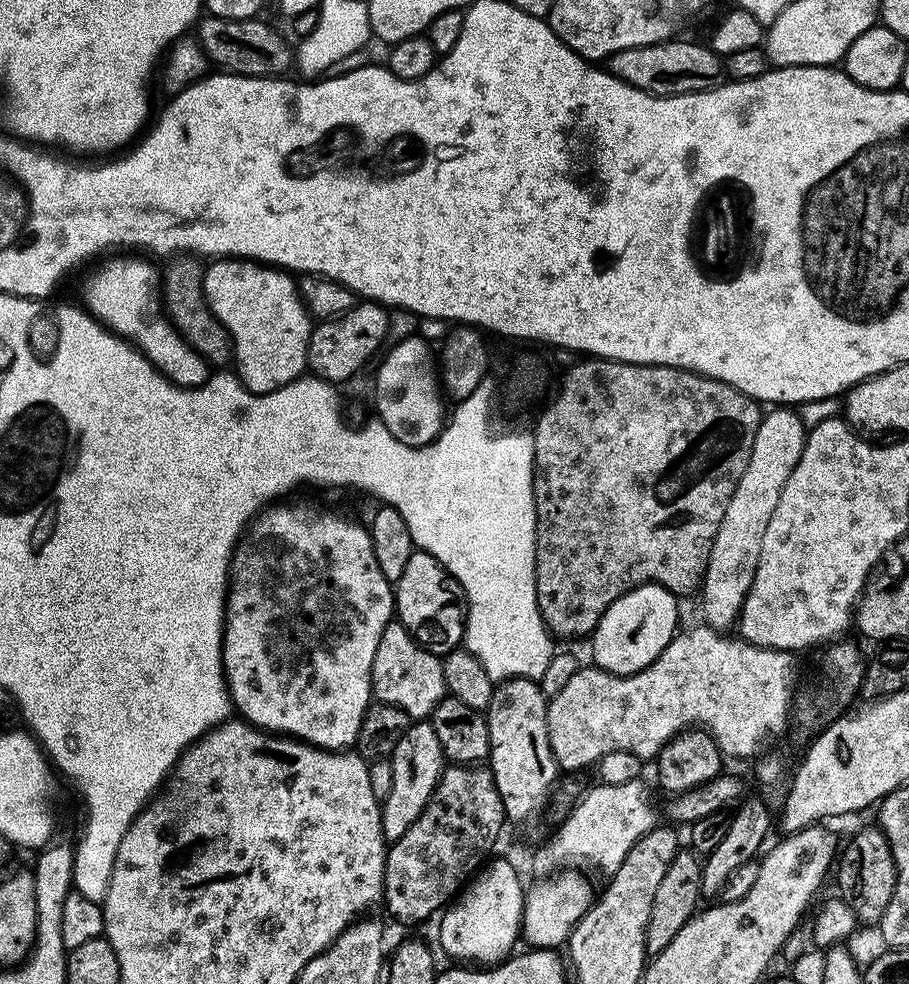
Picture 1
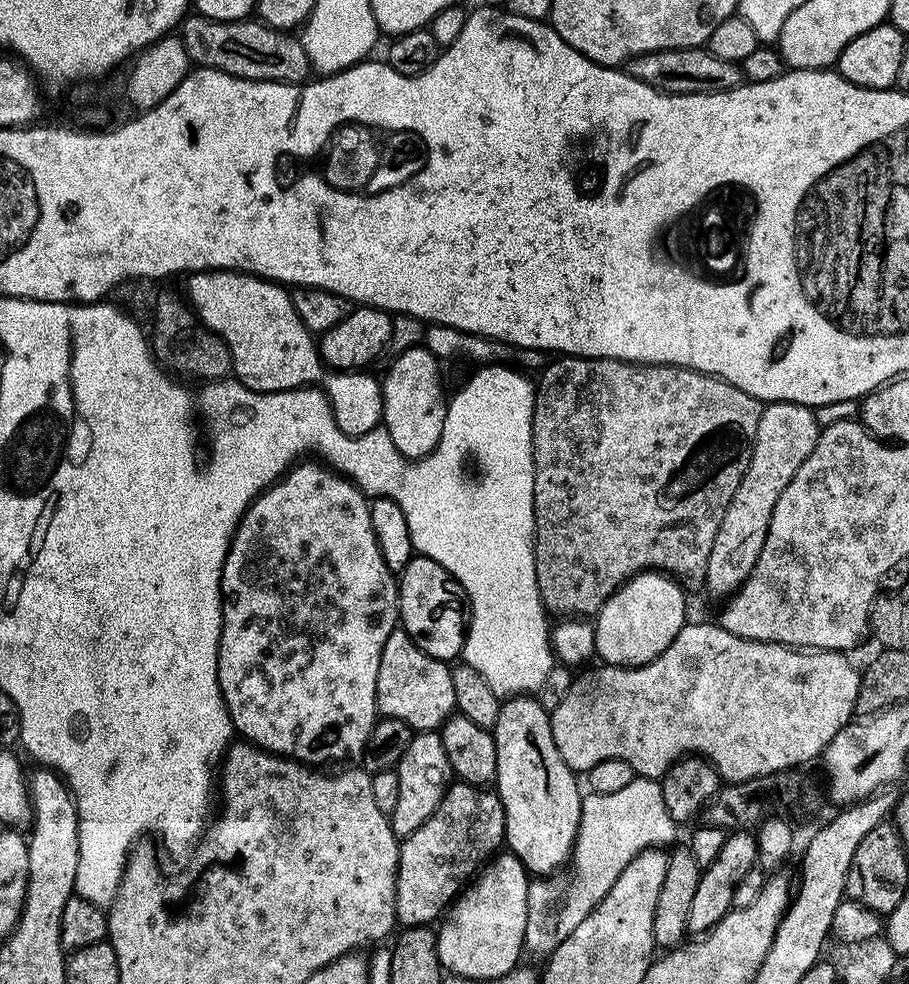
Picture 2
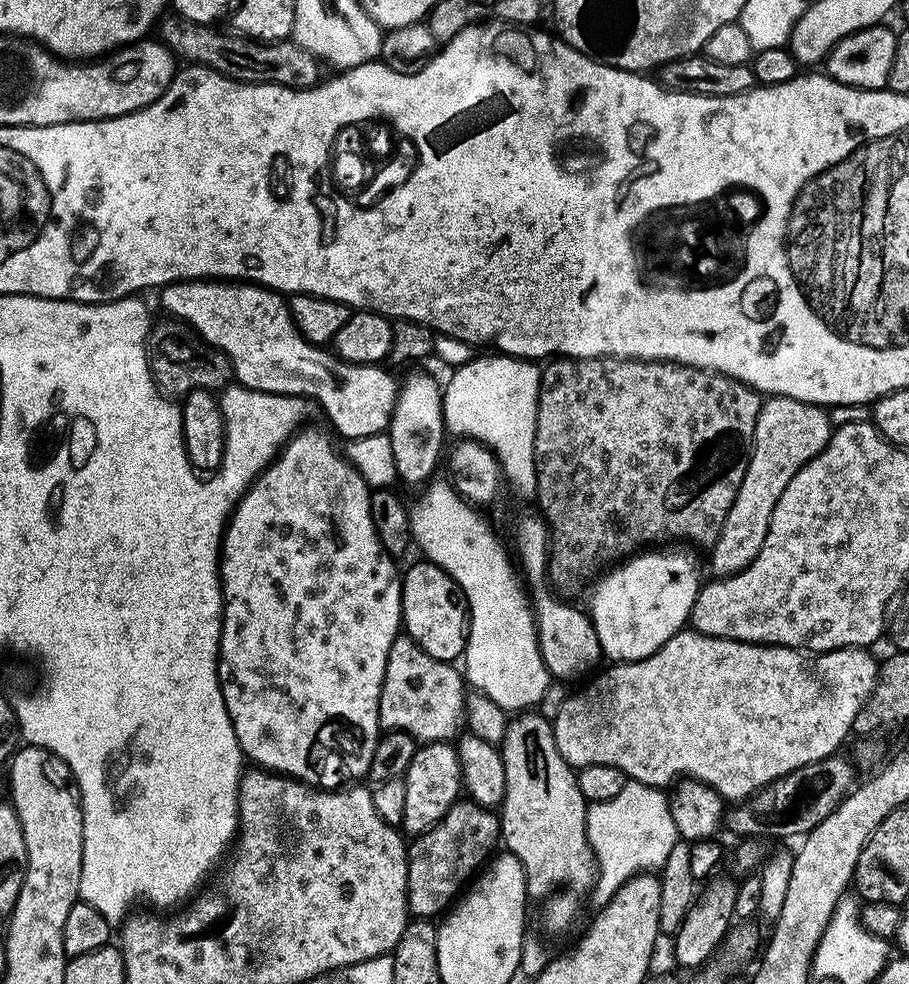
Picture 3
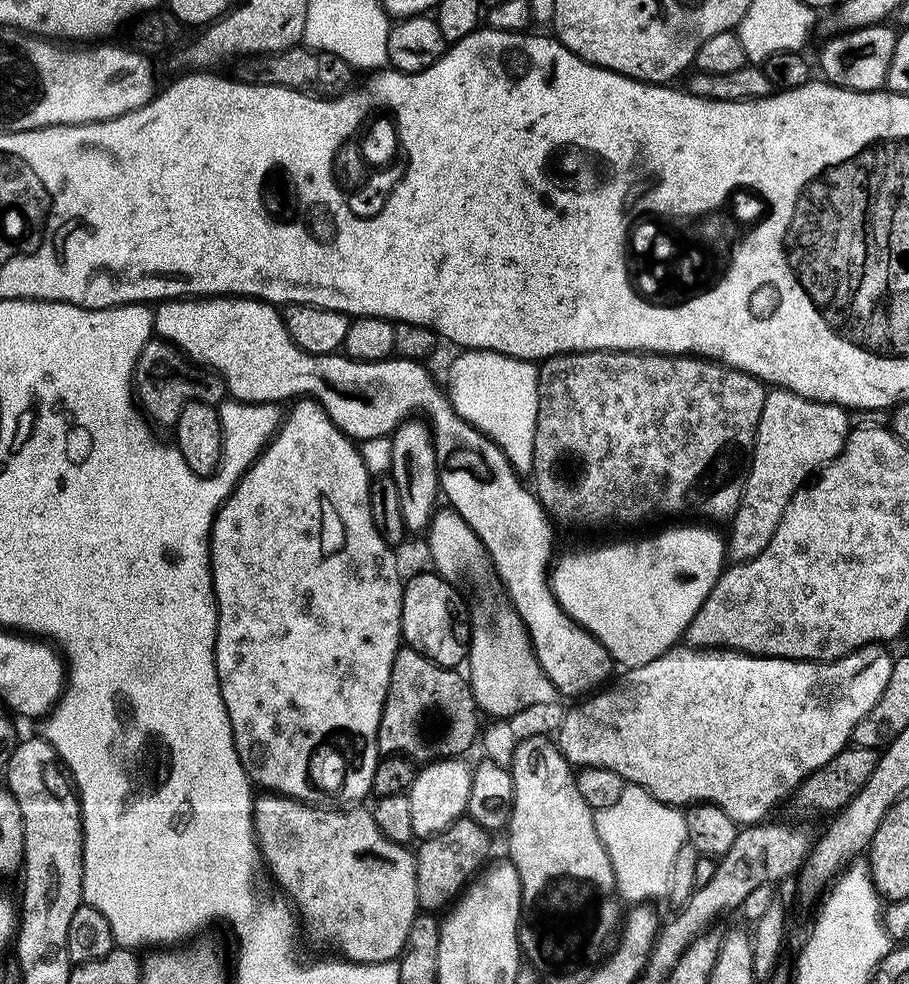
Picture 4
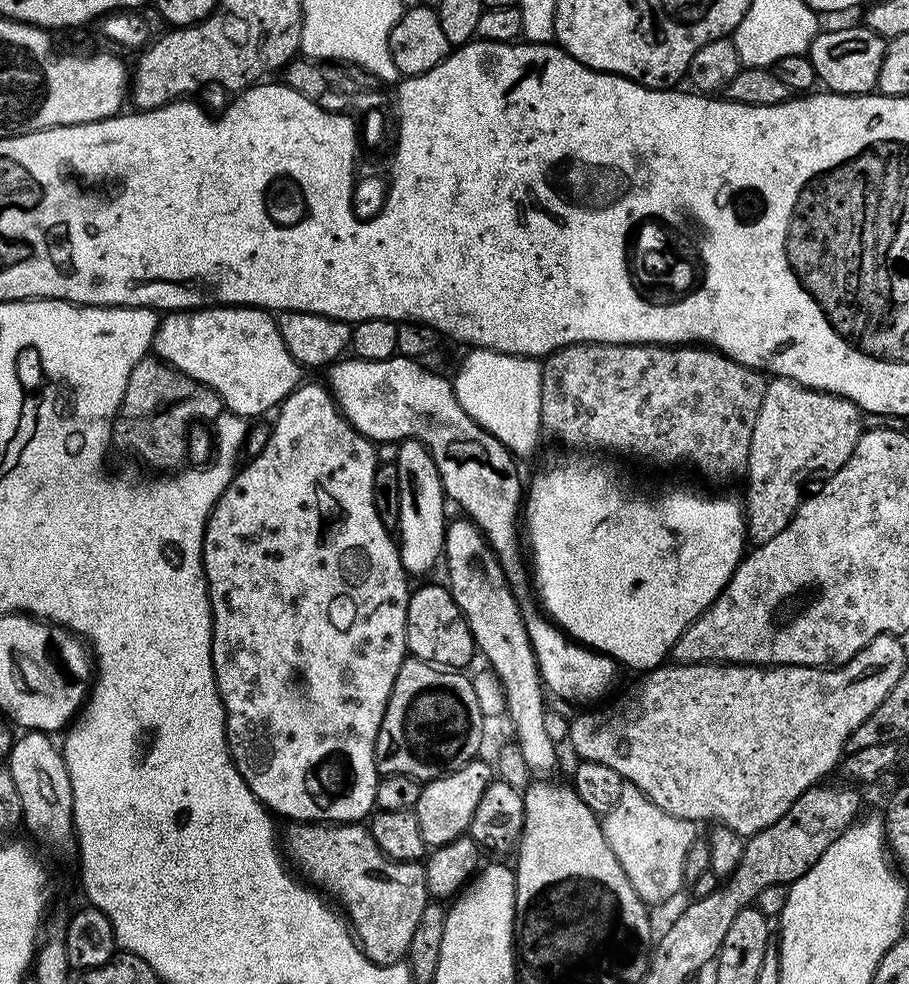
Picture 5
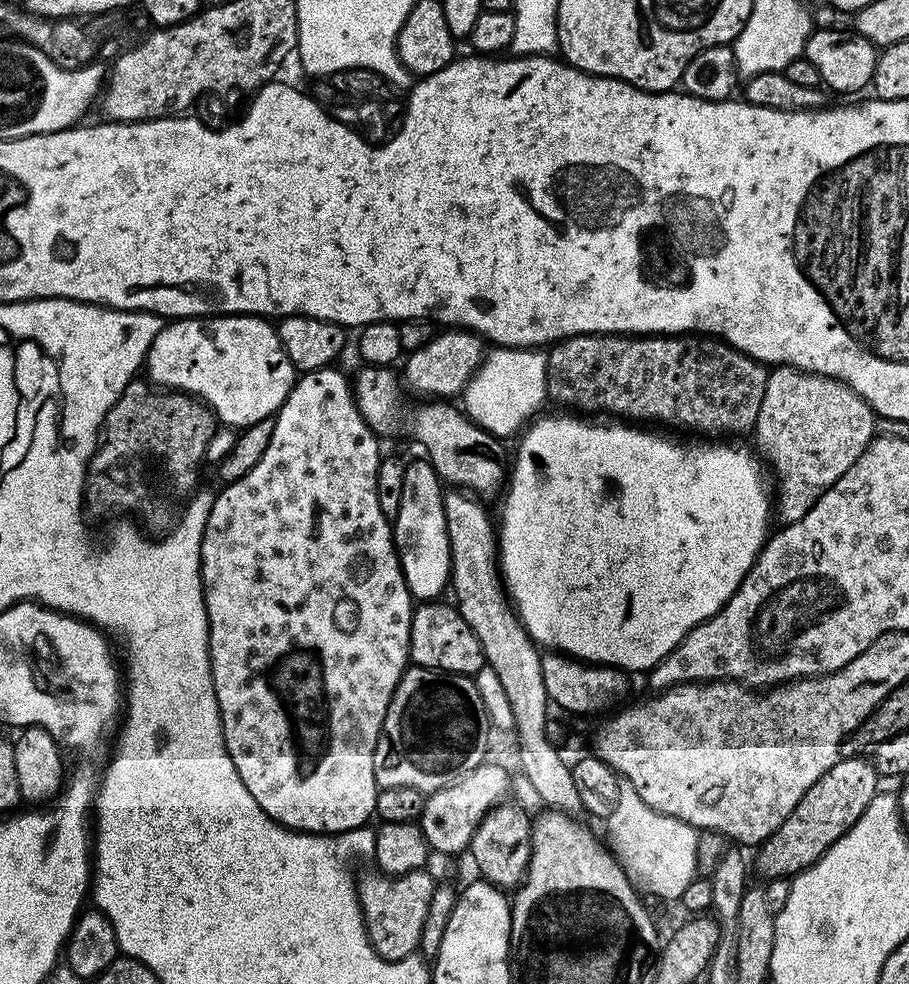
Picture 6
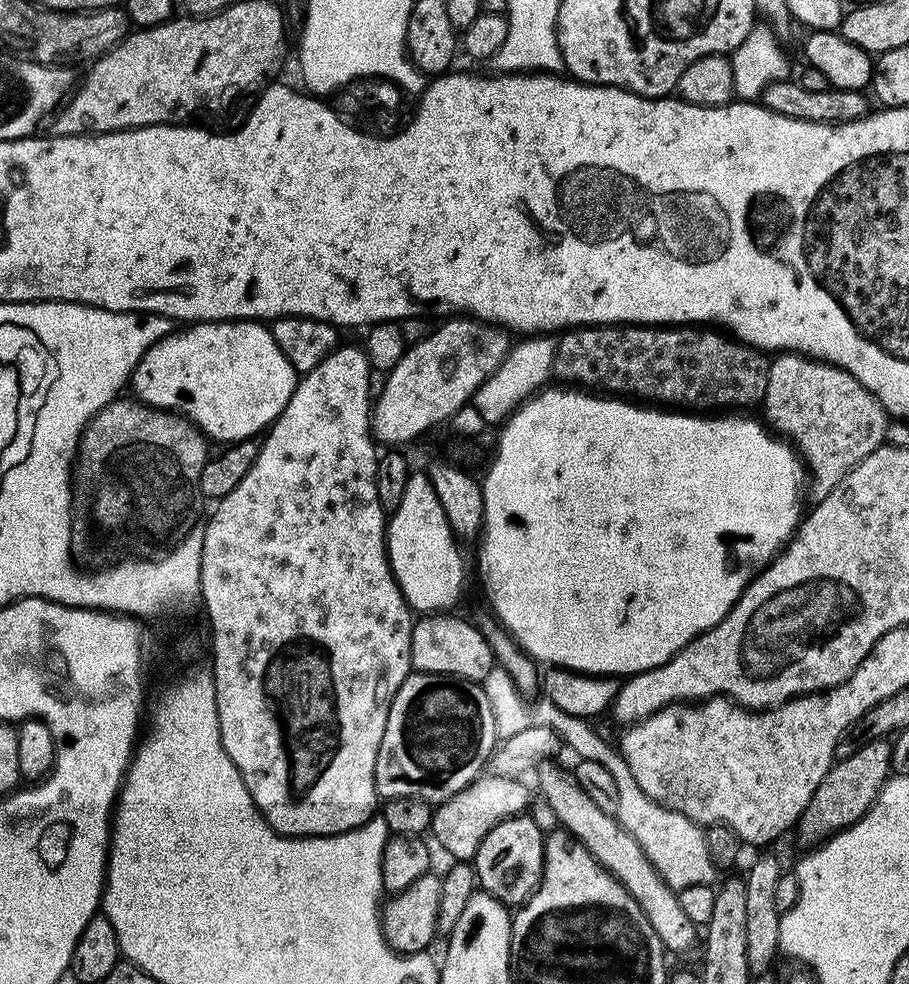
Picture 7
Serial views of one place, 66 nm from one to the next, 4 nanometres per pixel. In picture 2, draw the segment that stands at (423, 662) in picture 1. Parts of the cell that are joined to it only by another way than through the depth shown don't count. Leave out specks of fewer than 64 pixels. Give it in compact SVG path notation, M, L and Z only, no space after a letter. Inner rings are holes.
M397 626L382 646L382 662L378 662L376 710L381 717L389 716L406 722L416 732L435 732L457 711L452 668L445 661L430 658Z

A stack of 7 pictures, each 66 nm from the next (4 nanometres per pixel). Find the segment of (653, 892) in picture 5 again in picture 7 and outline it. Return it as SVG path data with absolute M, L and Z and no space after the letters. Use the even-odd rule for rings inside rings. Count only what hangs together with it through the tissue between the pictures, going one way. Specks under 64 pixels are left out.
M540 698L536 704L536 720L550 733L555 733L562 741L565 749L573 752L573 757L602 762L614 774L614 783L618 786L618 810L614 813L616 821L632 835L634 842L642 848L646 858L662 874L662 878L673 890L679 890L691 884L717 883L718 869L706 850L704 828L695 824L681 812L670 810L658 802L654 802L634 782L634 774L630 774L630 766L622 758L619 747L607 744L588 720L578 718L574 714L566 714L566 710L558 710L554 702Z

